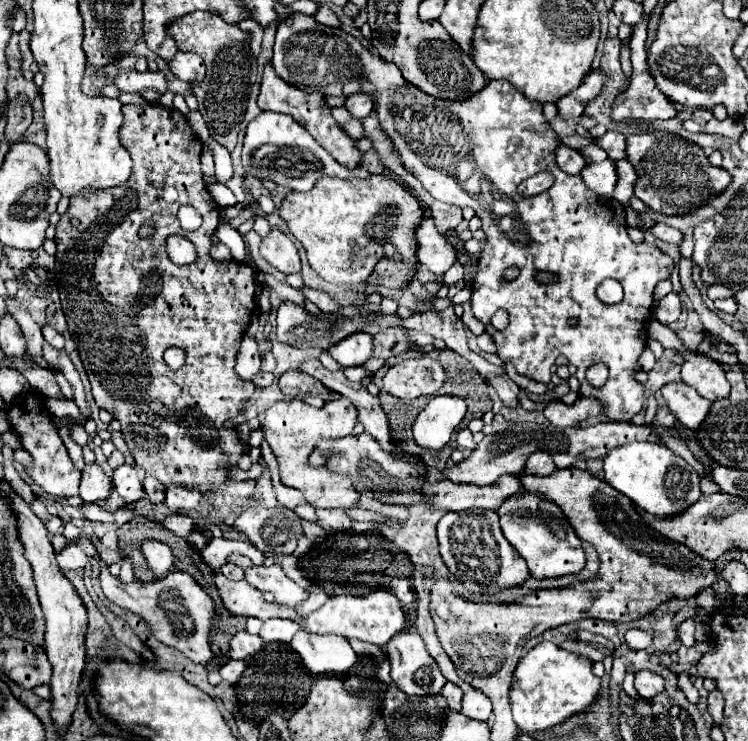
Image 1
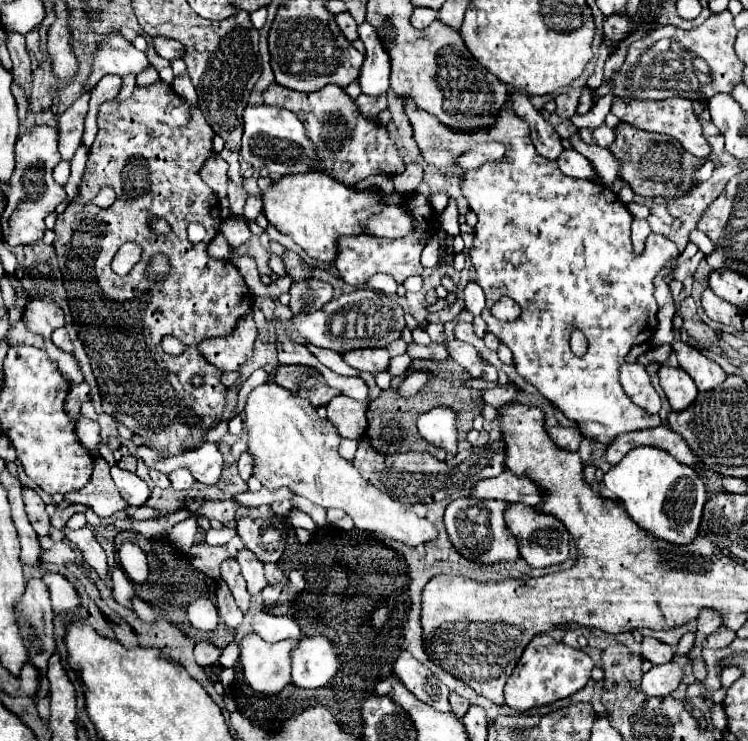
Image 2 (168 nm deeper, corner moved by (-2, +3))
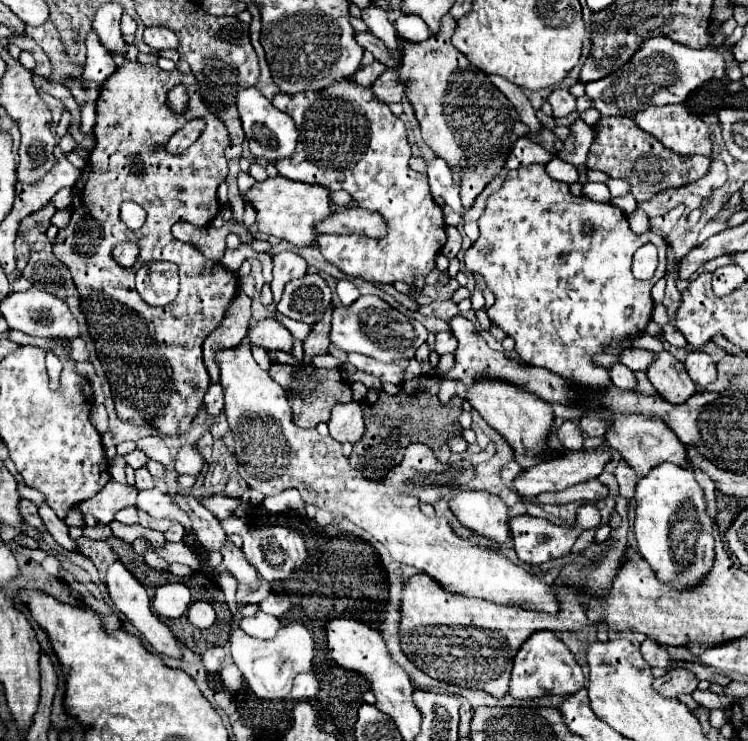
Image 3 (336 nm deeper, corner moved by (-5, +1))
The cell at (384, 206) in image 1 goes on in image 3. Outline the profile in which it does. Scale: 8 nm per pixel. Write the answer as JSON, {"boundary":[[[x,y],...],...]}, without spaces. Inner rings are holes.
{"boundary":[[[285,176],[267,178],[265,182],[257,182],[249,192],[247,200],[257,210],[257,224],[263,234],[277,236],[281,240],[291,242],[295,248],[311,248],[317,238],[315,224],[327,220],[333,214],[331,192],[319,184],[305,184],[297,180],[289,180]]]}

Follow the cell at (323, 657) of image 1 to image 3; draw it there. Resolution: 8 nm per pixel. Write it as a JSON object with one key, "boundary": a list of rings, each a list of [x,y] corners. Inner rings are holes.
{"boundary":[[[311,668],[309,672],[301,672],[297,674],[295,682],[293,682],[293,690],[289,694],[291,700],[309,700],[319,692],[319,674],[315,668]]]}

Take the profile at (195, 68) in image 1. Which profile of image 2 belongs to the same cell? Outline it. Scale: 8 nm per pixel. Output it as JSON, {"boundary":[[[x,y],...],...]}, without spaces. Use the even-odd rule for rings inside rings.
{"boundary":[[[152,38],[152,44],[154,44],[154,50],[166,58],[166,60],[174,60],[174,58],[182,58],[184,56],[184,46],[176,40],[170,40],[170,38]]]}

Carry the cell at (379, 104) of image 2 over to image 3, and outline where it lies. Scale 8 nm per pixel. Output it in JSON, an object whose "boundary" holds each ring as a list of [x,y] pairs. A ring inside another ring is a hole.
{"boundary":[[[385,70],[385,72],[375,80],[375,84],[373,84],[371,88],[373,88],[373,94],[375,94],[381,102],[385,102],[387,106],[391,106],[391,104],[395,104],[395,102],[401,102],[403,90],[405,90],[405,86],[399,82],[395,70]]]}

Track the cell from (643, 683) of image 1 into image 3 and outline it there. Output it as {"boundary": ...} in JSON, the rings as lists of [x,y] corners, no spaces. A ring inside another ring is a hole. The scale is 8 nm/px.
{"boundary":[[[675,668],[671,672],[667,672],[661,678],[653,680],[653,690],[661,696],[669,696],[669,698],[677,698],[681,694],[693,694],[697,688],[697,678],[691,670],[685,668]]]}

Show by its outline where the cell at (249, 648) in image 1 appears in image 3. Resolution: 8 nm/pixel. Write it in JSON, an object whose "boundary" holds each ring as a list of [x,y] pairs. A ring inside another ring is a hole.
{"boundary":[[[235,662],[227,664],[223,670],[221,670],[221,680],[225,684],[225,688],[231,688],[231,690],[239,690],[241,688],[241,682],[243,682],[243,676],[237,668]]]}

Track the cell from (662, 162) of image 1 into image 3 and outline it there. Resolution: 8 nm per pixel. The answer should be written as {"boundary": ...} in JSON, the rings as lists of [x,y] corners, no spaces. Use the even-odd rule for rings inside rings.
{"boundary":[[[601,118],[597,126],[597,138],[591,144],[587,156],[587,168],[601,170],[611,178],[623,178],[631,182],[631,194],[637,202],[649,200],[655,194],[667,188],[679,188],[689,182],[695,182],[703,174],[693,168],[691,158],[679,156],[673,150],[665,148],[655,136],[643,132],[631,118]]]}

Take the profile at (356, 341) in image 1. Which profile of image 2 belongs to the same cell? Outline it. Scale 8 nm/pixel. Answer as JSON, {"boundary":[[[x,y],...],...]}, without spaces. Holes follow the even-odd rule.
{"boundary":[[[372,348],[352,350],[352,352],[344,352],[342,358],[348,366],[362,370],[362,372],[370,372],[370,374],[386,372],[390,366],[390,356],[388,356],[388,350],[384,350],[384,348],[380,348],[380,350],[372,350]]]}

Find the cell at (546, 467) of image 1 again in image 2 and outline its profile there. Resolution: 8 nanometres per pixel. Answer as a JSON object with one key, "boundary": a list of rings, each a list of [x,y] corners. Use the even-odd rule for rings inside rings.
{"boundary":[[[558,426],[558,428],[550,428],[548,434],[560,448],[570,450],[570,452],[576,452],[580,442],[582,442],[582,434],[580,434],[578,428],[562,428],[562,426]]]}

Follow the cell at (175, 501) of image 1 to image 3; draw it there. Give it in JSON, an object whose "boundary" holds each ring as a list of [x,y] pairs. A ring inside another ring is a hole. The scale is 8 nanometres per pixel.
{"boundary":[[[185,446],[177,452],[175,456],[175,470],[185,476],[185,474],[191,474],[191,476],[197,476],[201,472],[201,456],[191,448],[191,446]]]}

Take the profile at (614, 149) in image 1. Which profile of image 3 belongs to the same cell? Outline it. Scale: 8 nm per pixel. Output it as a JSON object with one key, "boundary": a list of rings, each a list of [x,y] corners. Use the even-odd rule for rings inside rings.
{"boundary":[[[575,120],[571,124],[571,136],[559,150],[559,158],[571,162],[577,168],[579,180],[583,184],[587,182],[585,161],[591,144],[593,144],[593,128],[587,126],[583,120]]]}

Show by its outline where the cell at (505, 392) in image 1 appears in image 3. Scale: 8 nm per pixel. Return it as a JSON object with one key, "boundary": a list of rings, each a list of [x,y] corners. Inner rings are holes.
{"boundary":[[[439,332],[435,336],[435,352],[437,354],[447,354],[447,352],[455,352],[457,348],[457,338],[449,332]]]}

